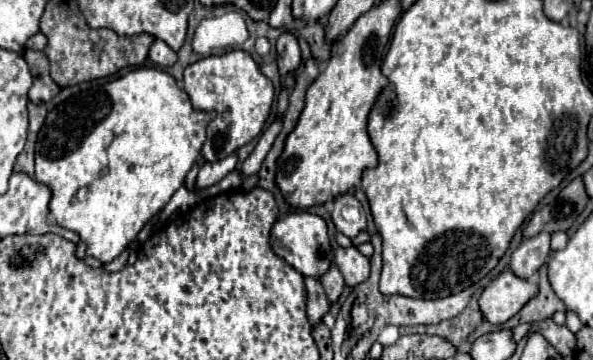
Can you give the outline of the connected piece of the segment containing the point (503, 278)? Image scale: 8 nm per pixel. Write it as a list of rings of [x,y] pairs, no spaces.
[[[511,269],[501,271],[479,297],[483,319],[491,325],[503,325],[531,299],[531,295],[535,295],[535,291],[535,283],[519,279],[511,273]]]

